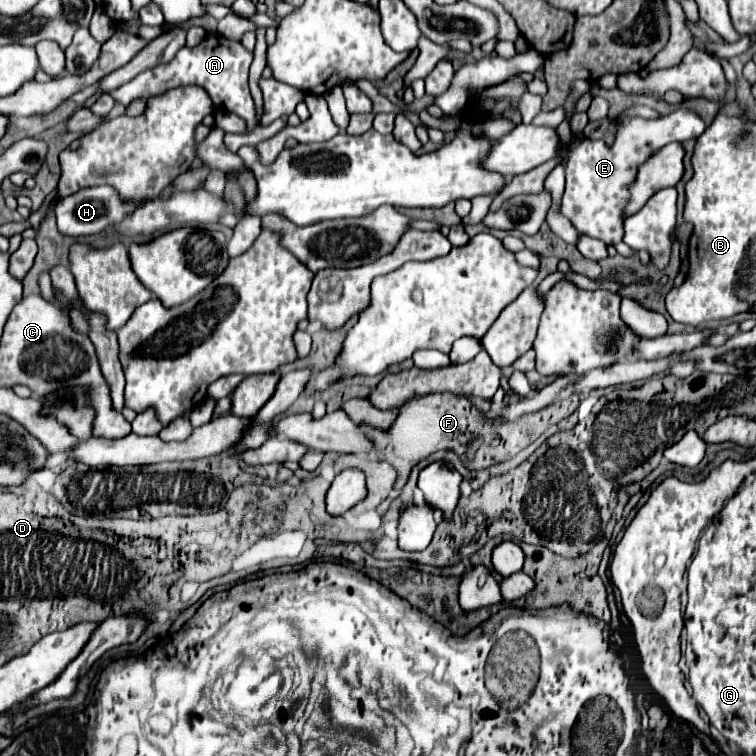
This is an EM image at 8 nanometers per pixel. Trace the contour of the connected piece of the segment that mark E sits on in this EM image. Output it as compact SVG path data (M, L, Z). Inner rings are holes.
M679 108L663 118L655 118L655 120L647 120L647 118L631 118L629 122L625 122L619 132L617 132L617 142L613 146L605 146L601 140L583 140L577 142L575 136L571 140L569 146L565 146L563 150L563 160L567 158L565 164L565 176L567 176L567 184L565 184L564 193L561 200L561 208L559 212L563 216L567 216L573 226L577 226L577 230L581 230L583 234L597 238L609 246L621 242L621 234L623 234L623 220L621 220L621 206L625 206L625 198L629 198L627 192L627 184L633 182L633 174L637 170L637 166L649 158L649 154L653 154L655 150L659 150L661 146L669 144L669 142L685 142L691 138L699 138L705 130L705 122L701 120L701 116L691 110L691 108Z

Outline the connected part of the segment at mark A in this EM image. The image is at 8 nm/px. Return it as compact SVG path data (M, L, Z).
M207 34L207 38L199 46L195 46L193 50L181 48L177 52L177 56L173 58L173 62L141 72L137 78L121 86L121 90L115 90L111 96L115 100L119 100L123 106L127 106L133 98L159 96L171 88L177 88L177 86L197 84L209 92L217 110L227 110L227 112L237 114L239 118L243 118L247 122L249 132L253 132L257 128L255 102L253 102L249 86L247 86L247 74L249 74L251 62L253 62L253 54L247 52L241 46L241 42L233 42L233 40L229 42L221 34L215 34L215 36Z

